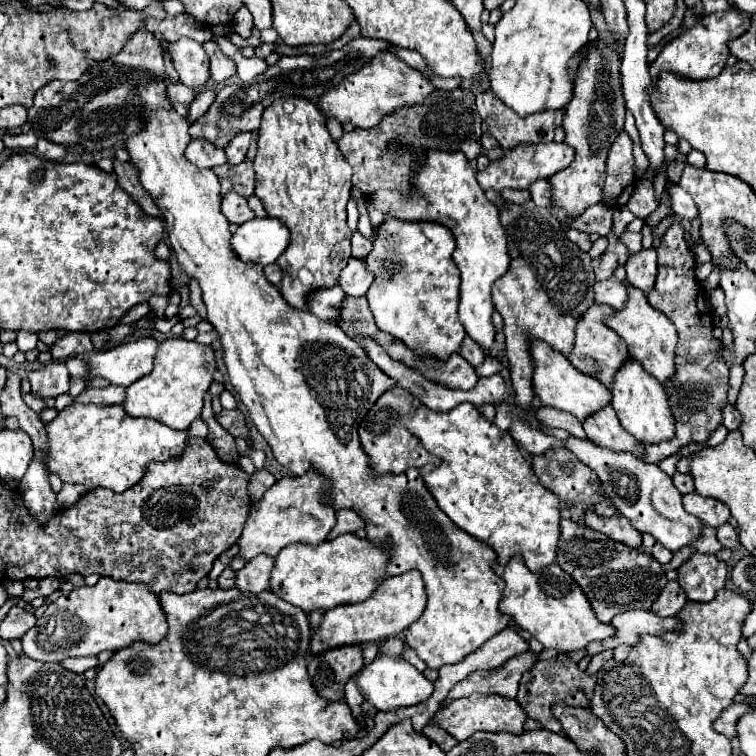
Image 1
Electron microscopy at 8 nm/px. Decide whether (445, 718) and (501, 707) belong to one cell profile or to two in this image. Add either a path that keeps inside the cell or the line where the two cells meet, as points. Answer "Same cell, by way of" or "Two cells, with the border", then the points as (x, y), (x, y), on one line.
Same cell, by way of (457, 718), (473, 713)

